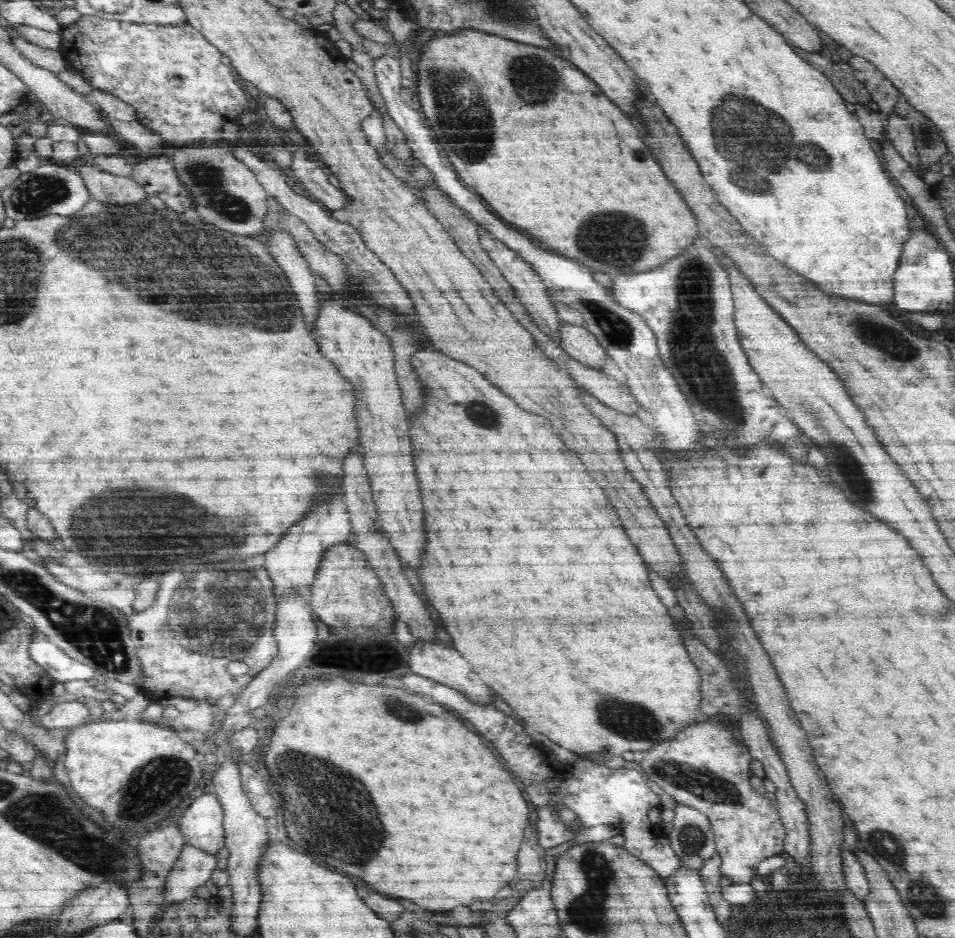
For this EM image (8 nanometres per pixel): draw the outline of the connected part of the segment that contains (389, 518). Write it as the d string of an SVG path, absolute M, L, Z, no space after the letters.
M322 296L322 308L315 342L326 359L330 359L344 378L354 384L356 422L360 428L360 444L368 478L372 482L372 496L378 508L377 516L387 532L389 543L398 550L410 566L418 566L418 552L424 544L422 532L422 502L414 476L410 434L401 392L393 346L388 335L376 328L362 314Z

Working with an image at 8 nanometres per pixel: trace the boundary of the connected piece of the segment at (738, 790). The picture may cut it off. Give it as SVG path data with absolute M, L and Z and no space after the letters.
M704 714L680 726L668 738L642 752L639 763L644 775L657 784L658 788L665 790L672 799L676 799L680 806L704 814L714 834L716 851L721 854L719 872L728 876L732 883L749 882L763 859L783 854L785 831L779 822L776 805L771 796L760 795L750 786L750 778L753 776L750 763L754 763L754 758L749 753L749 748L740 740L735 723L720 714Z

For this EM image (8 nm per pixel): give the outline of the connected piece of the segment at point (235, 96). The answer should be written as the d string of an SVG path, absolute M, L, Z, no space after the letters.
M81 14L72 24L62 25L58 51L66 66L82 75L95 89L127 102L135 110L135 120L170 148L187 141L230 140L247 137L242 116L254 106L247 91L234 78L230 66L222 63L222 52L187 21L176 24L136 24L106 20L95 14Z

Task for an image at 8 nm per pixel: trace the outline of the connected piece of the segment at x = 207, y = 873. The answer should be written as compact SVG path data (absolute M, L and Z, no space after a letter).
M186 845L165 882L166 902L177 903L194 897L194 889L210 880L214 870L217 870L214 855Z

